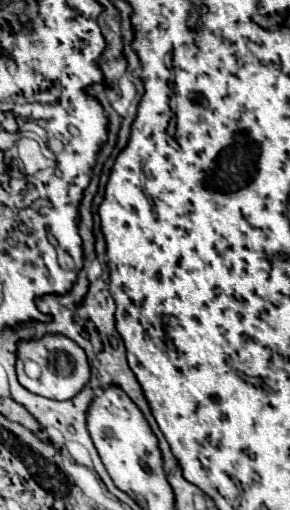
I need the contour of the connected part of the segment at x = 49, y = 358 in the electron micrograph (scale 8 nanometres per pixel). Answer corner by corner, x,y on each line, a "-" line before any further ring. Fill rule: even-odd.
49,334
49,336
43,336
41,340
20,341
19,354
17,356
19,356
17,358
17,376
19,376
19,382
29,392
45,396
45,398
53,398
53,400
73,398
83,388
83,384
87,384
87,380
91,376
91,368
89,368
85,350
79,344
75,344
73,340
69,340
65,336
59,336
59,334
-
27,358
35,360
41,366
41,376
37,380
29,378
25,374
25,370
23,370
23,362

